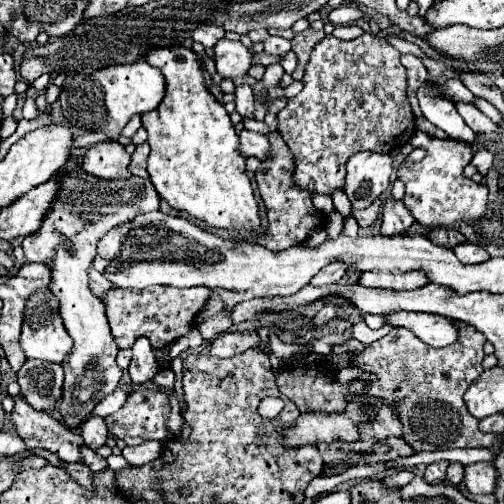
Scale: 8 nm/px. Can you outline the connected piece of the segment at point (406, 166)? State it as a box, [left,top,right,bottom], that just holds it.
[398,130,488,226]

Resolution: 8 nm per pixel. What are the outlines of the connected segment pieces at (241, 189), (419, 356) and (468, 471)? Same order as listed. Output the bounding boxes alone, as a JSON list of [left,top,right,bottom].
[[142,46,260,230],[348,324,498,454],[464,462,496,494]]

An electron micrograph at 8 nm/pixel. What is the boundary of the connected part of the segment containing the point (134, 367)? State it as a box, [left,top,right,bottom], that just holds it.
[128,338,158,384]

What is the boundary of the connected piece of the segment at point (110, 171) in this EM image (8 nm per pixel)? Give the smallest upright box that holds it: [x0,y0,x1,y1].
[82,142,130,180]

